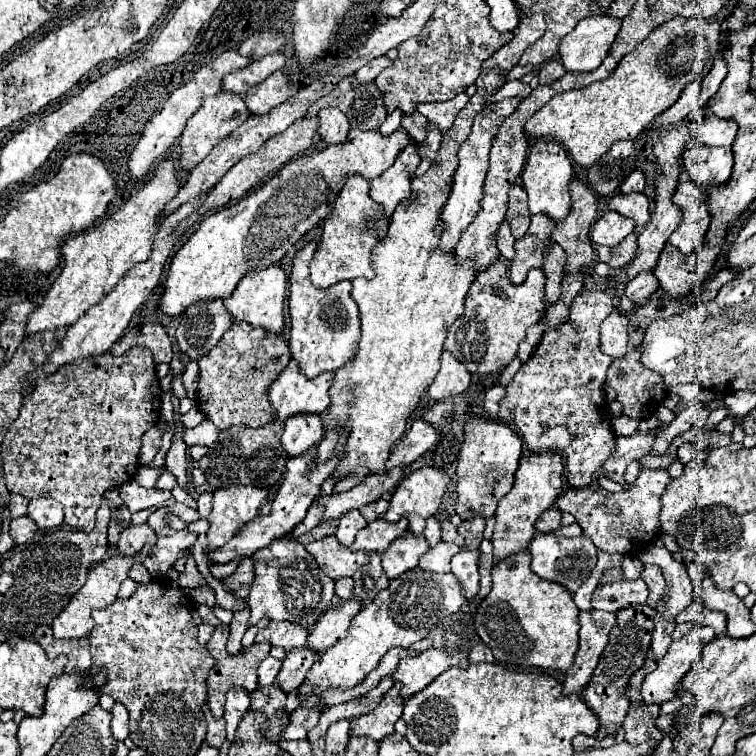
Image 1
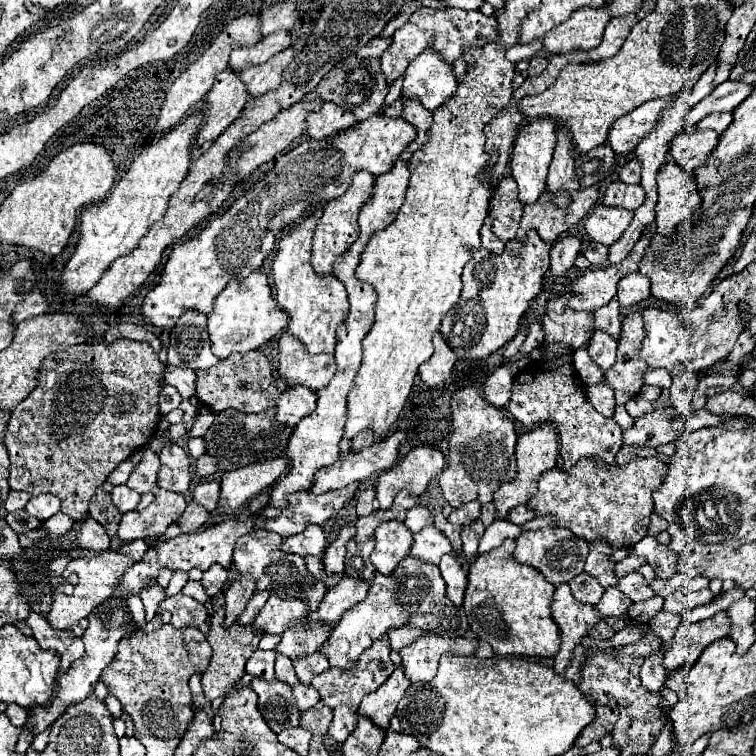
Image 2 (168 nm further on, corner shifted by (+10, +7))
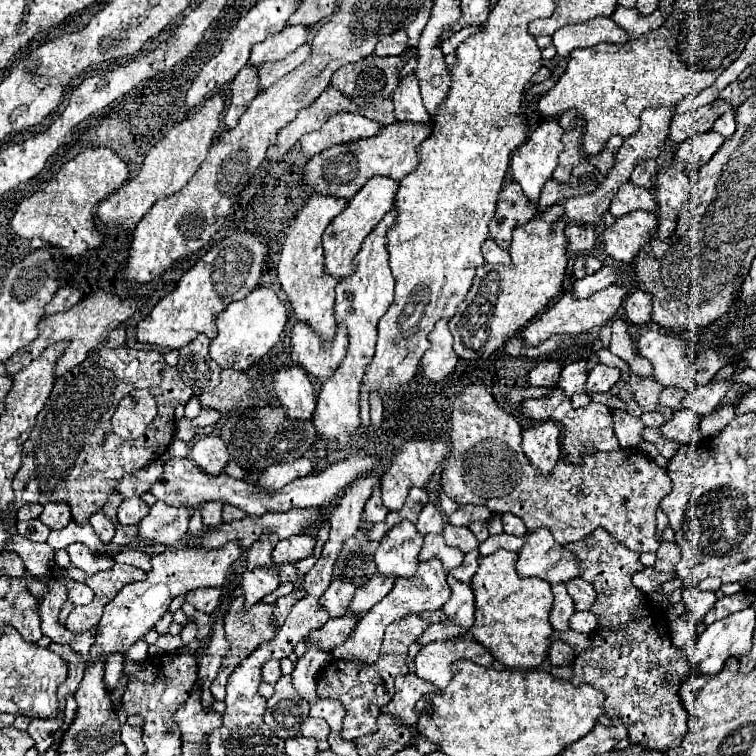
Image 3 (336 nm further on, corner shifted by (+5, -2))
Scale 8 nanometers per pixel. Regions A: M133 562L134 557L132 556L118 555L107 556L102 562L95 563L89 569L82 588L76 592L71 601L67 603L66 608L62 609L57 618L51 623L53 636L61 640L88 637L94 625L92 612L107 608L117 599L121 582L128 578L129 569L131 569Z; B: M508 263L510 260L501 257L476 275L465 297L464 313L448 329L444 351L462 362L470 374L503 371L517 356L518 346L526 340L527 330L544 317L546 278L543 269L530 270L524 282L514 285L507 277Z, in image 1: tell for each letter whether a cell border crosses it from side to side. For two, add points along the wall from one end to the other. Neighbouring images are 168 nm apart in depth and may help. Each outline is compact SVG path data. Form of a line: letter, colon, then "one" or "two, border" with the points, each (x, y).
A: one
B: one

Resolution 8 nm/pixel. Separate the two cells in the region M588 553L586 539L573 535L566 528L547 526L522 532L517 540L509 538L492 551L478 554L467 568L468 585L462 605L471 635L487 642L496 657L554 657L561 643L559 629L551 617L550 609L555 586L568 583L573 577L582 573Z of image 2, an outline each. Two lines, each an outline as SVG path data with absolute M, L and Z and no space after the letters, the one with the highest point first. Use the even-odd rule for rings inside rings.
M556 526L522 532L517 537L513 551L513 555L519 563L537 569L553 586L568 583L573 577L582 573L588 553L589 547L586 539L573 535L566 528Z
M509 538L501 546L478 554L471 560L467 568L468 585L462 605L469 622L470 633L477 636L478 640L487 642L496 657L554 657L561 643L559 629L551 617L550 609L555 586L534 567L519 563L513 555L515 546L516 540Z

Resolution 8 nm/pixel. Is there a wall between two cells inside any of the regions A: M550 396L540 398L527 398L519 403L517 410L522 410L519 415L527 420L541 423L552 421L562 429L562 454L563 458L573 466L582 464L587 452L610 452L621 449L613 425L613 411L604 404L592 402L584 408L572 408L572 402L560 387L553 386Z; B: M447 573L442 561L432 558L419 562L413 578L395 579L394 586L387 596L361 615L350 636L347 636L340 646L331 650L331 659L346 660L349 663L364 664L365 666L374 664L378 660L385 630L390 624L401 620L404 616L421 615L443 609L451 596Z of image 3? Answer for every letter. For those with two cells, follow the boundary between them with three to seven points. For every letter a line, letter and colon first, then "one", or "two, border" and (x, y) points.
A: one
B: one

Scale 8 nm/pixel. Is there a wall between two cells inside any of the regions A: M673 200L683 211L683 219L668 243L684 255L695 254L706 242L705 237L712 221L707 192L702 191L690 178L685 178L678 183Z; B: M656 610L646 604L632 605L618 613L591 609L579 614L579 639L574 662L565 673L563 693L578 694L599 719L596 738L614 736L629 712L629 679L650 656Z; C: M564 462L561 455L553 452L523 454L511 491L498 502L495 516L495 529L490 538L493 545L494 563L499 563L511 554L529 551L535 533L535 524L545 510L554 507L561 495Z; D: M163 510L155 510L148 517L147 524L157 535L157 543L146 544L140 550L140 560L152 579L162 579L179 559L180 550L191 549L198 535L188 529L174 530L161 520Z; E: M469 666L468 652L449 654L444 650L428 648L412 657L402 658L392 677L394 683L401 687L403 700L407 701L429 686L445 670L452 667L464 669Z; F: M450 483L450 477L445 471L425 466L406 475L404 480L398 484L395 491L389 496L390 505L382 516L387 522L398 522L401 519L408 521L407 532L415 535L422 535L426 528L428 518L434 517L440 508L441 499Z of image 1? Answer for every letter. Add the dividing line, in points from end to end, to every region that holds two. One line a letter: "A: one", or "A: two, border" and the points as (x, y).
A: one
B: two, border (615, 613), (615, 622), (609, 631), (606, 644), (598, 657), (590, 678), (579, 694)
C: one
D: one
E: one
F: one

